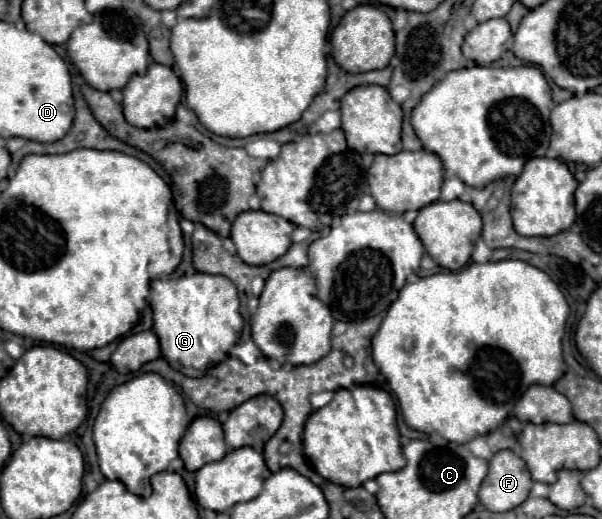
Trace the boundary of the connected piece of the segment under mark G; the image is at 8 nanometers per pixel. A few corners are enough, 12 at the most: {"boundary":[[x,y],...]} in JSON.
{"boundary":[[151,282],[163,358],[199,378],[239,340],[235,284]]}

